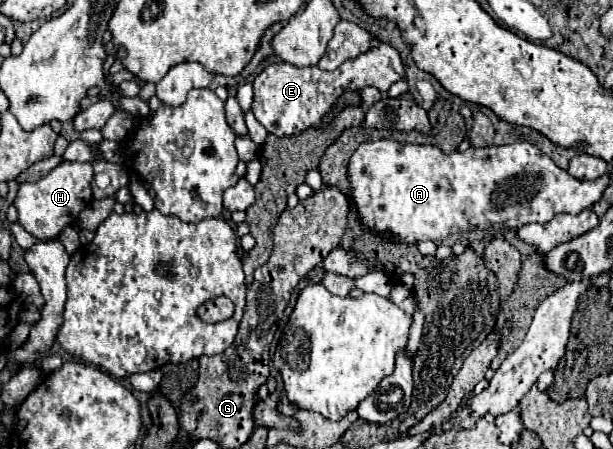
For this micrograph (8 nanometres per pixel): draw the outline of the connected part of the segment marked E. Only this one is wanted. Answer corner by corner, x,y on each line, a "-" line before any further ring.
377,43
367,53
361,53
355,59
347,59
335,71
323,71
315,67
295,67
291,63
273,63
265,67
253,81
253,115
267,129
267,133
275,133
277,137
297,135
309,127
315,127
327,109
347,91
361,91
365,87
377,87
385,93
395,81
403,79
403,63
399,53
387,45

